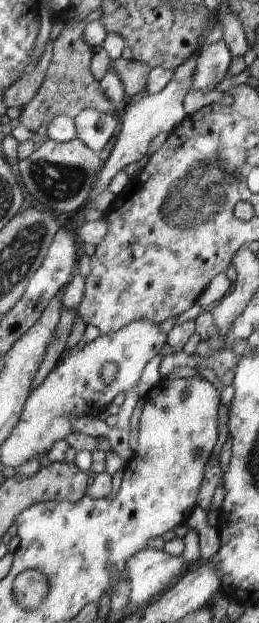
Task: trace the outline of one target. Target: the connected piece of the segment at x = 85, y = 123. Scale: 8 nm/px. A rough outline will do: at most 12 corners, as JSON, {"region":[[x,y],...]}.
{"region":[[92,109],[73,120],[77,139],[98,154],[118,128],[117,116]]}

